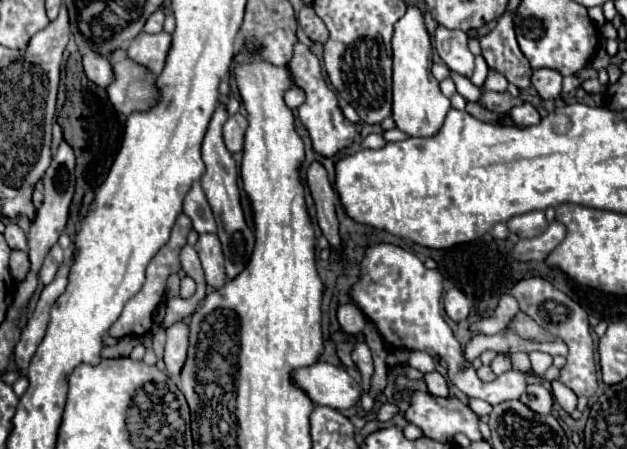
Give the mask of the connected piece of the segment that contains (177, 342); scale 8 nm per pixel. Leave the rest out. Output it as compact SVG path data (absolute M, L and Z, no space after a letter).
M175 322L169 328L165 328L167 334L167 344L165 344L165 366L171 376L179 376L185 356L187 356L187 346L189 346L189 326L185 322Z

